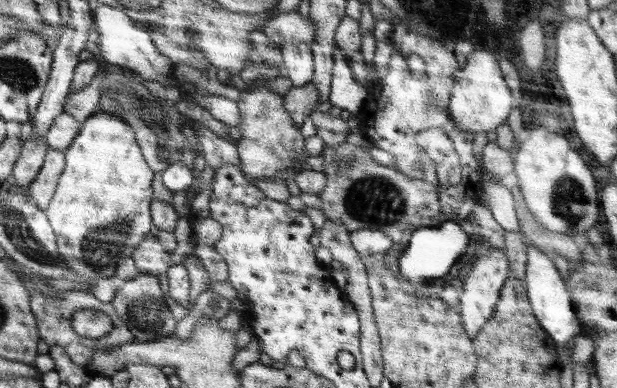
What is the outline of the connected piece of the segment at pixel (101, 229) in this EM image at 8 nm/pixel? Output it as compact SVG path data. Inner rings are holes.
M107 112L90 115L64 154L65 169L58 178L53 198L44 210L57 238L58 251L79 280L89 282L109 278L116 273L117 265L131 257L135 247L151 233L154 170L144 160L133 130L121 118Z

